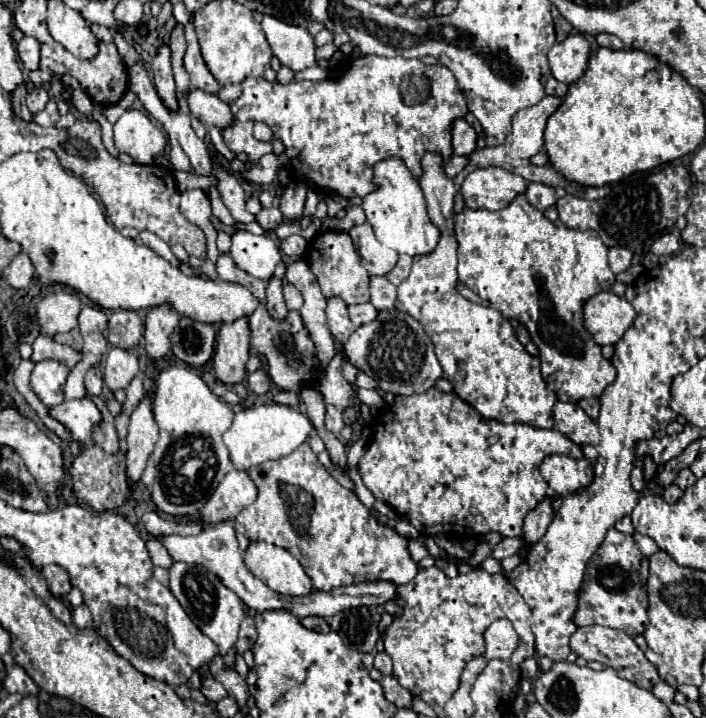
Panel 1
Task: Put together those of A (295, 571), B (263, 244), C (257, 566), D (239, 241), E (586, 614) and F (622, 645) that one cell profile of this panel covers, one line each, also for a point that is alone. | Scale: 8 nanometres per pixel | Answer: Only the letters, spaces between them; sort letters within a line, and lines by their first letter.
A C
B D
E
F

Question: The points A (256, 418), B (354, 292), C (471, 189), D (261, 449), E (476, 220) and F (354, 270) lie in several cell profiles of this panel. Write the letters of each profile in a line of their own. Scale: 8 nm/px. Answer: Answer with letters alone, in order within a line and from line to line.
A D
B F
C
E

